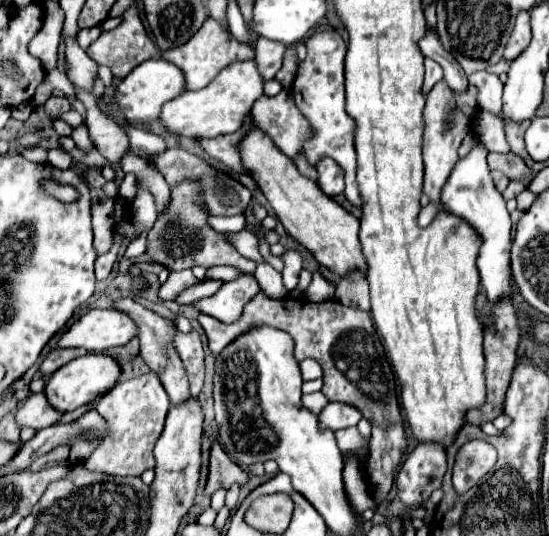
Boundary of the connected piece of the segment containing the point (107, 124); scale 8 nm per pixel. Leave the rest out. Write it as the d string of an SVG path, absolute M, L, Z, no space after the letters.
M95 77L93 91L85 91L85 89L81 89L77 85L73 85L73 89L75 89L75 97L85 103L85 109L87 109L85 125L89 129L89 137L91 137L93 145L97 147L97 151L107 161L121 163L121 157L125 153L129 153L129 137L115 121L111 121L107 115L103 115L95 107L97 97L103 95L103 89L105 89L103 81L99 77Z

